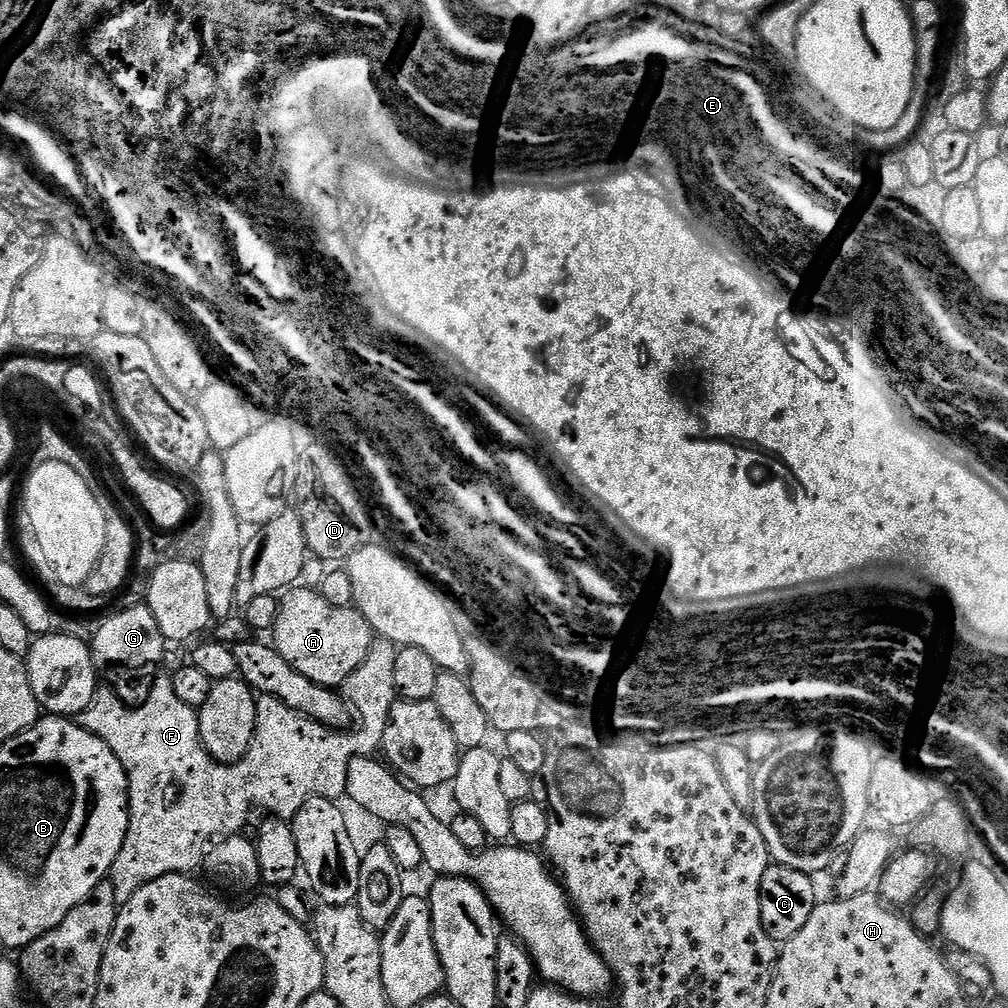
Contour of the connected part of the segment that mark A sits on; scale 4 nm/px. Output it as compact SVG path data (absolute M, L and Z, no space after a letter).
M300 587L283 593L278 618L270 633L271 643L298 674L324 688L339 689L368 660L374 643L372 627L359 608L332 606L315 587Z

